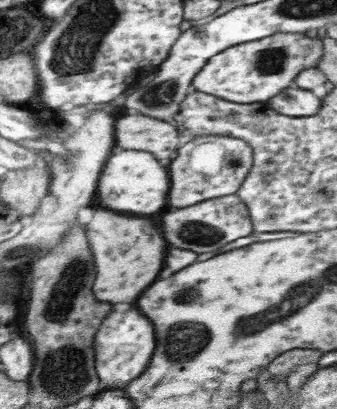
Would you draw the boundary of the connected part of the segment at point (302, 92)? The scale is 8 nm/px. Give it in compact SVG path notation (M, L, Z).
M293 85L266 104L288 120L298 120L300 117L313 116L321 108L321 99L310 90Z

